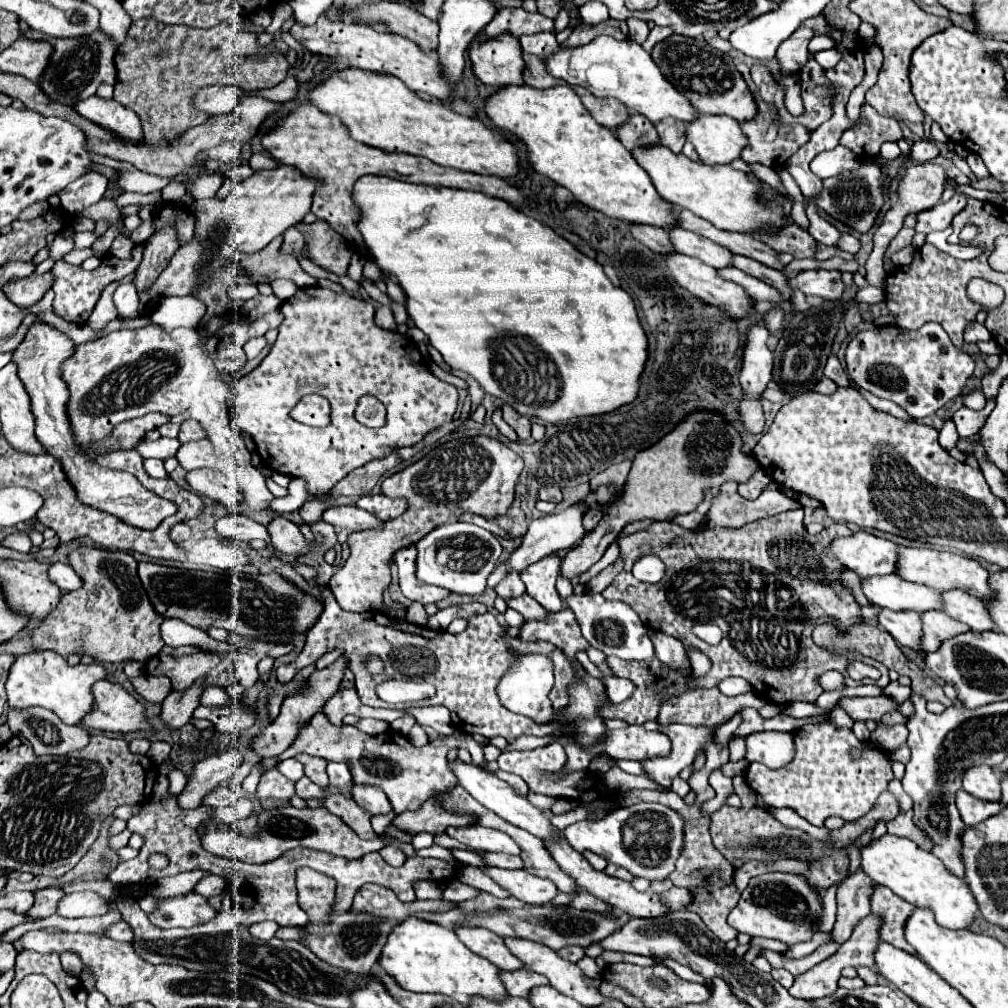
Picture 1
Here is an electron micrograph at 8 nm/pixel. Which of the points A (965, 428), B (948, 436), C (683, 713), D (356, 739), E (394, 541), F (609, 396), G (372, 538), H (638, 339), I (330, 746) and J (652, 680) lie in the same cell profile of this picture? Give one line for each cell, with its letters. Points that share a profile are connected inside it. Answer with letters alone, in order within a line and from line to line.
A
B
C
D I
E G
F H
J

